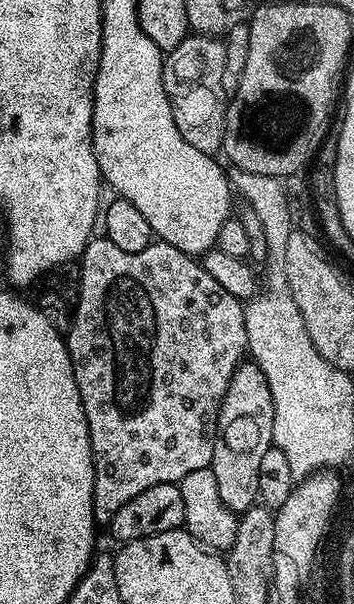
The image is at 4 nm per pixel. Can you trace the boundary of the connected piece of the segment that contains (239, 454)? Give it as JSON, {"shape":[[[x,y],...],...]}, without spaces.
{"shape":[[[243,361],[236,369],[236,373],[224,393],[224,401],[220,405],[218,431],[214,434],[212,461],[209,465],[210,471],[216,473],[216,490],[220,492],[220,501],[224,501],[224,505],[235,513],[246,511],[259,502],[260,461],[274,442],[273,420],[272,389],[268,389],[268,381],[264,377],[264,373],[254,362]]]}

